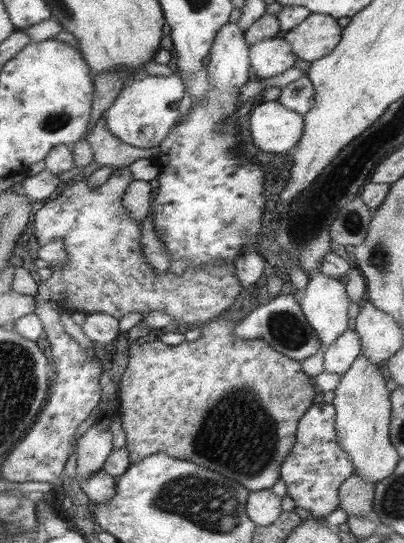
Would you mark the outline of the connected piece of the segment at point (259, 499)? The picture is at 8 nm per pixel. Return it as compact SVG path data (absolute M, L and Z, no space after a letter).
M260 489L248 492L246 501L247 517L257 526L273 523L282 512L281 498L271 489Z

